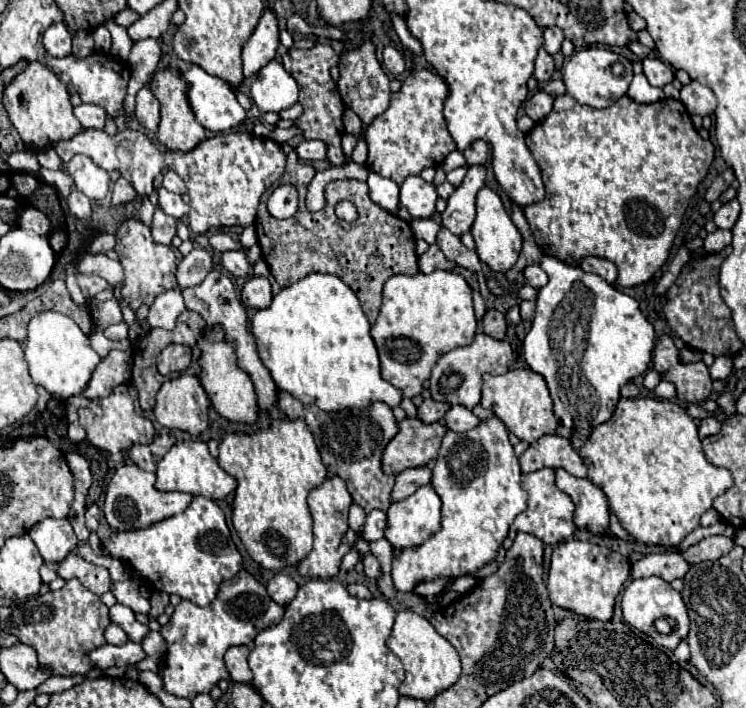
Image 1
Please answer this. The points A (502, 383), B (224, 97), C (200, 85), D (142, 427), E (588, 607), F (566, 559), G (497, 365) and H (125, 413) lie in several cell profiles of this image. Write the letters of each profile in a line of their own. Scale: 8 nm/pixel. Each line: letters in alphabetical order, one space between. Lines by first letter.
A
B C
D H
E F
G

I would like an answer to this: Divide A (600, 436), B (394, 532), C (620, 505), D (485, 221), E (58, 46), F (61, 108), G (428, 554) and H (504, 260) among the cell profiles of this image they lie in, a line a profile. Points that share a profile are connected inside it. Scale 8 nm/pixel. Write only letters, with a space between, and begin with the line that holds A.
A C
B
D H
E
F
G

